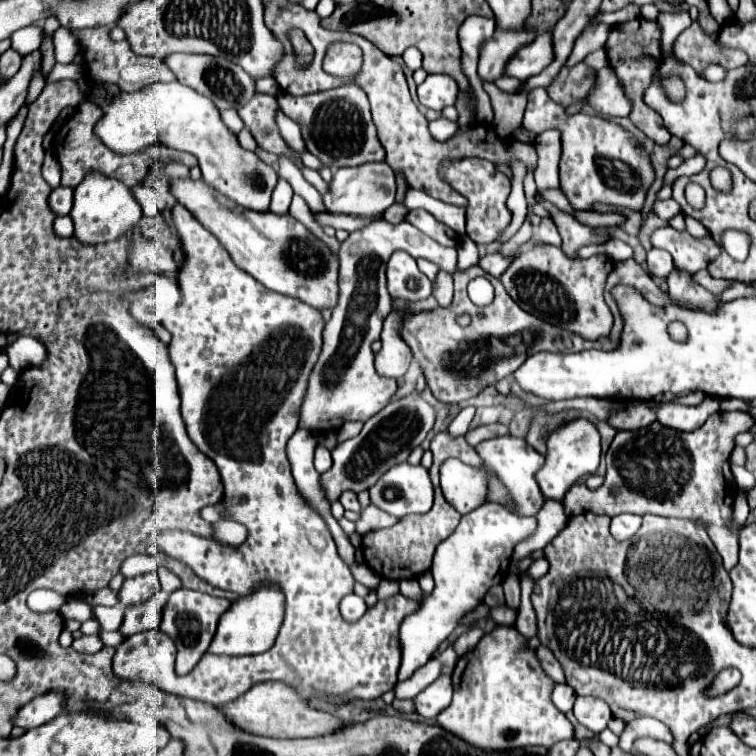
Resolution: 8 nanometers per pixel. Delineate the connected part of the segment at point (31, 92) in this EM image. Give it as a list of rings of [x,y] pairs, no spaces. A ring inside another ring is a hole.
[[[39,63],[39,67],[35,69],[35,73],[33,73],[33,77],[31,77],[31,81],[29,81],[29,87],[27,87],[27,99],[25,99],[25,105],[29,105],[29,103],[33,103],[35,101],[35,97],[43,91],[43,87],[45,87],[45,79],[43,79],[43,69],[41,69],[41,63]]]

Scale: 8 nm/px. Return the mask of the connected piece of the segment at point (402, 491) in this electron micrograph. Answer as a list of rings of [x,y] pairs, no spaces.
[[[401,463],[389,469],[369,493],[375,507],[399,519],[411,513],[427,513],[433,505],[433,483],[429,471],[411,463]]]

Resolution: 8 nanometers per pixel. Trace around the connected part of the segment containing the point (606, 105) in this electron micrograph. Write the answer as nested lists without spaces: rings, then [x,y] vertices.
[[[609,65],[597,71],[595,87],[589,93],[589,105],[603,117],[627,117],[631,113],[631,101],[623,93],[623,85]]]

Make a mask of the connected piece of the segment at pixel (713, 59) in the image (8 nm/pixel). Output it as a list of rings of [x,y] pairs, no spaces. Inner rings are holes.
[[[693,21],[673,43],[673,53],[679,63],[689,65],[703,75],[709,65],[721,65],[723,69],[737,69],[747,63],[747,53],[741,49],[725,49],[719,39],[707,33],[699,21]]]

